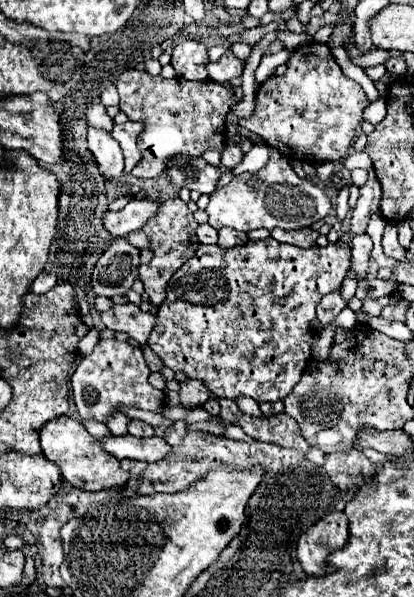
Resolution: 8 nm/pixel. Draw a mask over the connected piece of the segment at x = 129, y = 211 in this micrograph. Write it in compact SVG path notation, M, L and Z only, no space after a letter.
M131 199L121 211L107 211L103 215L103 225L113 237L127 237L131 231L145 225L145 221L157 211L159 203L161 201Z

